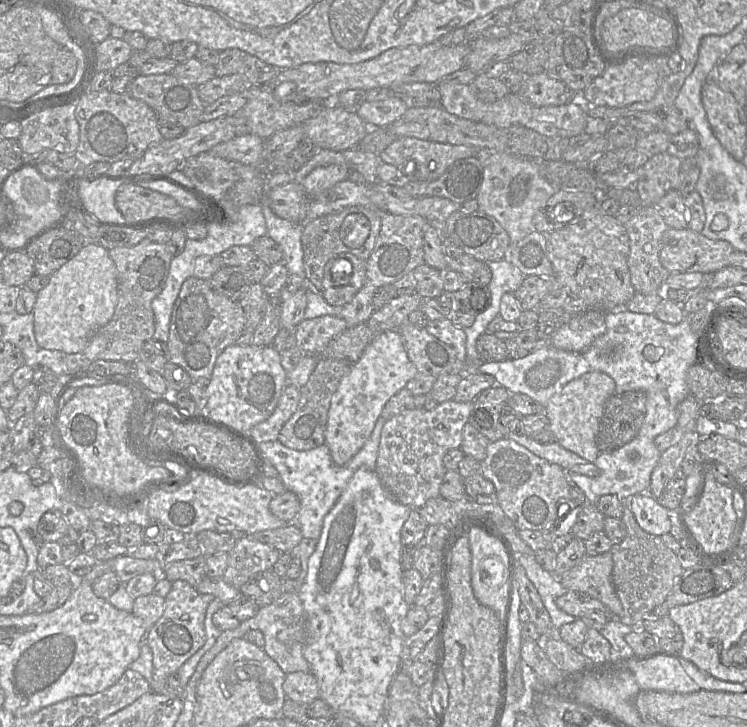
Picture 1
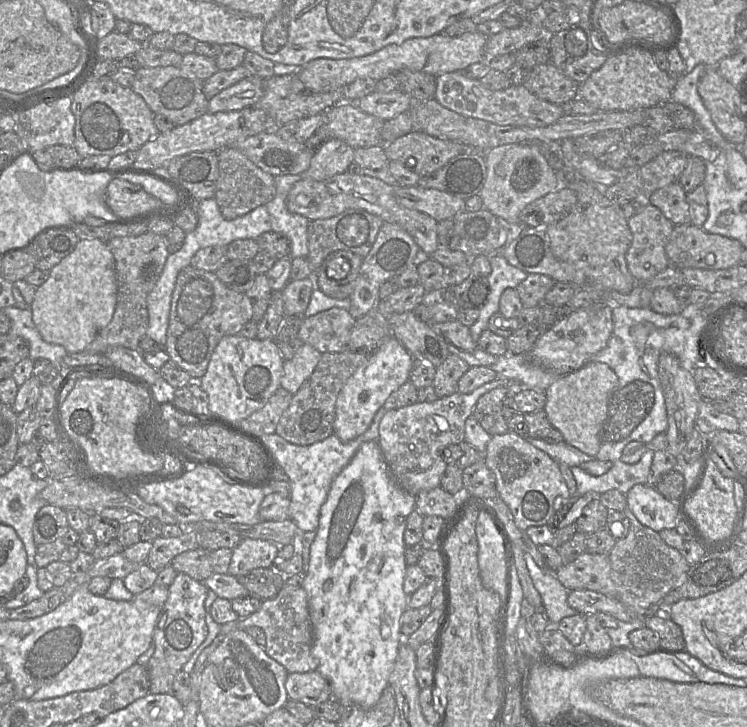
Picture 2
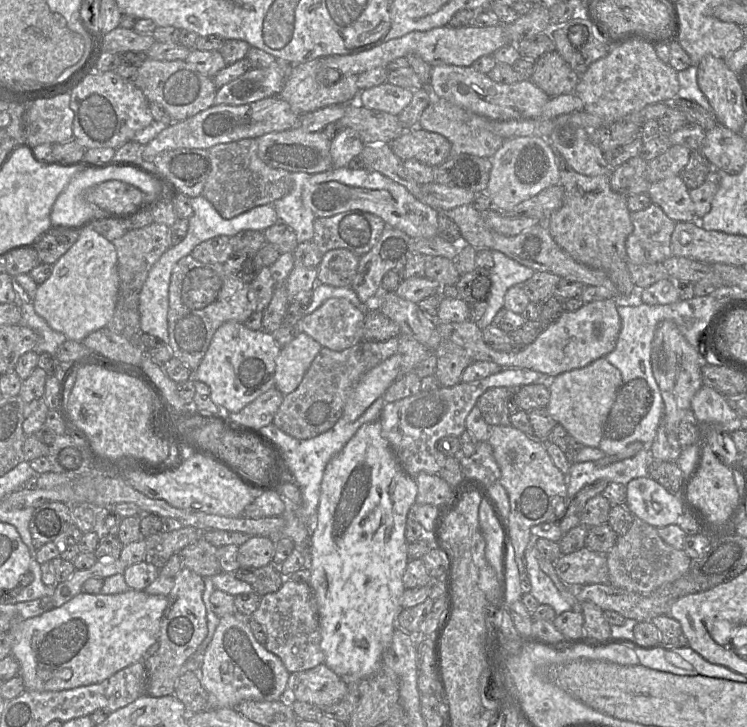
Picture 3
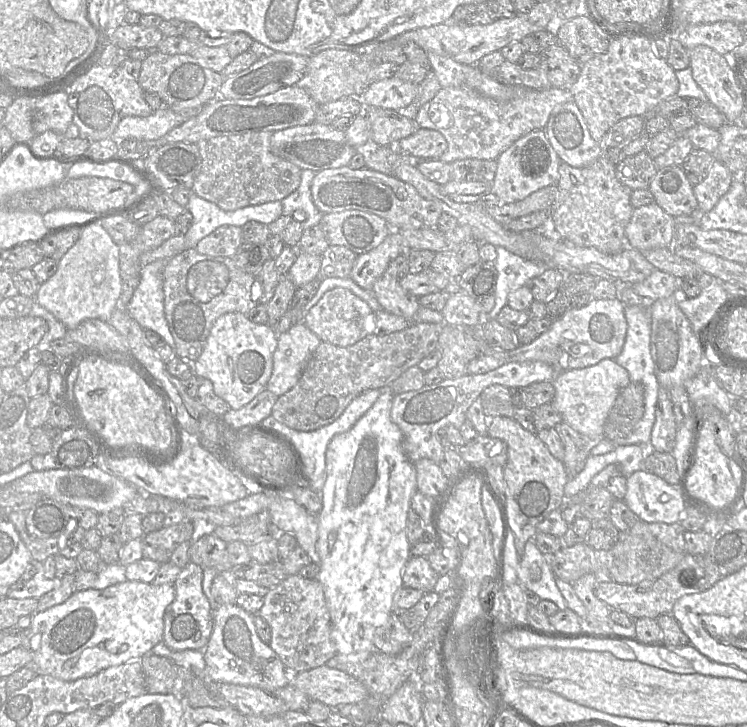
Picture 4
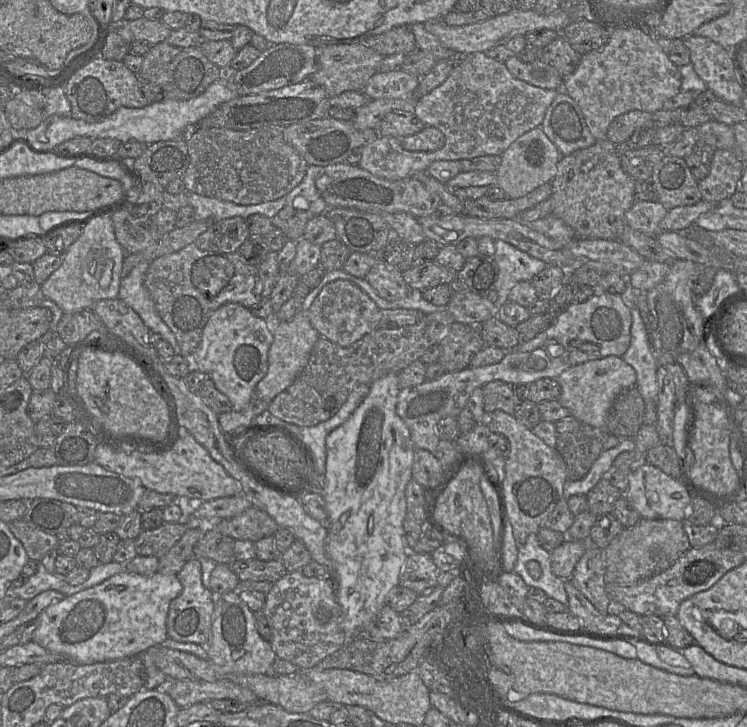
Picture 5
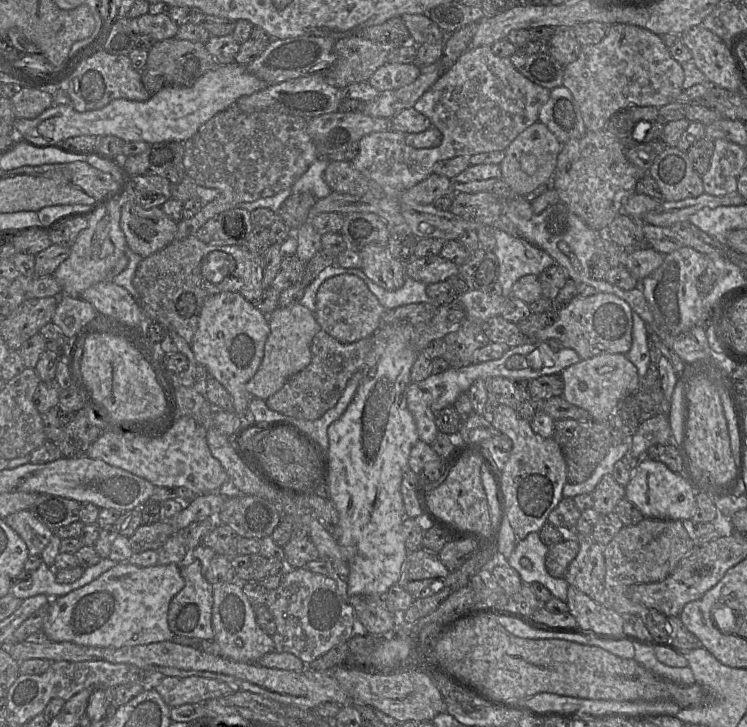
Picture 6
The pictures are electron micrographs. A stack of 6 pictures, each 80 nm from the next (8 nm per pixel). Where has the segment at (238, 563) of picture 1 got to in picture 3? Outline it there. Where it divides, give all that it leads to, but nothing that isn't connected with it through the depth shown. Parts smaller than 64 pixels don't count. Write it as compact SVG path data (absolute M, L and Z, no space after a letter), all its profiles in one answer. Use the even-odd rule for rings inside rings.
M253 536L238 547L237 560L240 568L259 568L272 563L275 538Z

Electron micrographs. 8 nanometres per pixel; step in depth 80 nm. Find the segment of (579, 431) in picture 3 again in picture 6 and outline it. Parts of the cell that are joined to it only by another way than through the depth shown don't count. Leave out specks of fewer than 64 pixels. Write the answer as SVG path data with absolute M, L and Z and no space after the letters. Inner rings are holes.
M622 353L600 354L582 360L562 371L561 376L564 381L562 397L586 410L591 419L598 423L608 423L621 403L634 396L639 388L638 369Z

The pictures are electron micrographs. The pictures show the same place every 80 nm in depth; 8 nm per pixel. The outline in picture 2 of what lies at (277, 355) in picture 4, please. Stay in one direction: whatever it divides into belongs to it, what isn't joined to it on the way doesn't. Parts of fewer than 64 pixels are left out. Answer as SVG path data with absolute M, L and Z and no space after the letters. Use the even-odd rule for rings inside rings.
M303 343L291 359L284 360L280 387L295 394L313 373L321 355L314 347Z

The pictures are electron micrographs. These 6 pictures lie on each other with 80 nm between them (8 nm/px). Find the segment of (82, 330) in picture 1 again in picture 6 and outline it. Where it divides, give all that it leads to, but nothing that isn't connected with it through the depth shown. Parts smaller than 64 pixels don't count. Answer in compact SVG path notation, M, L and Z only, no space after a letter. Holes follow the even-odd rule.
M121 199L112 200L88 218L87 227L79 233L70 247L68 258L52 274L62 288L62 295L79 297L90 286L104 281L108 272L123 255L127 243L120 225L122 206Z

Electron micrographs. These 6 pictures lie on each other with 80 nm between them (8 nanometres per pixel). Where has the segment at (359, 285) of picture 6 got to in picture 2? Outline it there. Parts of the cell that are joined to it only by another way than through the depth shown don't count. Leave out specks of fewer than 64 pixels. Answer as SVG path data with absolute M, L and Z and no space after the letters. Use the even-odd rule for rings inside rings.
M333 307L305 317L298 337L320 353L338 353L347 348L351 330L356 322L348 310Z

